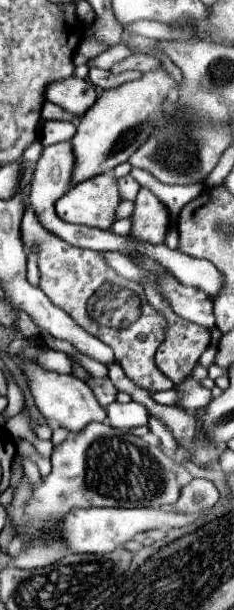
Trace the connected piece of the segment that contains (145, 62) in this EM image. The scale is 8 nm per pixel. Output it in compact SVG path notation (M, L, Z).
M139 53L139 55L129 55L127 59L115 63L111 67L111 73L123 73L123 71L129 71L129 69L137 69L137 71L145 73L145 71L151 71L155 67L159 67L159 61L155 57Z

